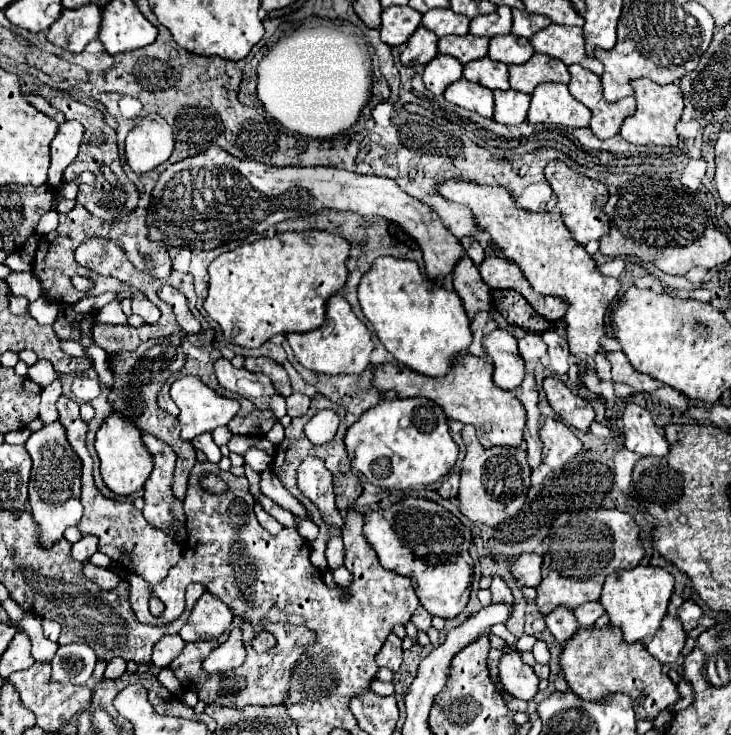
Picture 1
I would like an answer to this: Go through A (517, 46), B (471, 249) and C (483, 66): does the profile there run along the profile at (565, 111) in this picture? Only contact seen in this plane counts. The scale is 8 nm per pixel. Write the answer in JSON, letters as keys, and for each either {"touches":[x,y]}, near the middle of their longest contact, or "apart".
{"A":"apart","B":"apart","C":"apart"}

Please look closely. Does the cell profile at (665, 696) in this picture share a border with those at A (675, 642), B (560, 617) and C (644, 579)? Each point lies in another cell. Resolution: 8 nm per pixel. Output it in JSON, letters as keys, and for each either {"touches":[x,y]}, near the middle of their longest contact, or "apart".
{"A":{"touches":[653,655]},"B":{"touches":[572,637]},"C":{"touches":[623,636]}}

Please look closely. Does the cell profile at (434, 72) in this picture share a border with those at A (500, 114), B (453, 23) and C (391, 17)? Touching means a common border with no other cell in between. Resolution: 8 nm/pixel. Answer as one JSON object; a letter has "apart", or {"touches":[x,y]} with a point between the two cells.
{"A":"apart","B":"apart","C":"apart"}

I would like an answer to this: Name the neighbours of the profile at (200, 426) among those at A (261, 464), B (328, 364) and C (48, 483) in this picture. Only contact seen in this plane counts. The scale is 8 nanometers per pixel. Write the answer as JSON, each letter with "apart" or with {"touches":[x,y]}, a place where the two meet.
{"A":"apart","B":"apart","C":"apart"}

